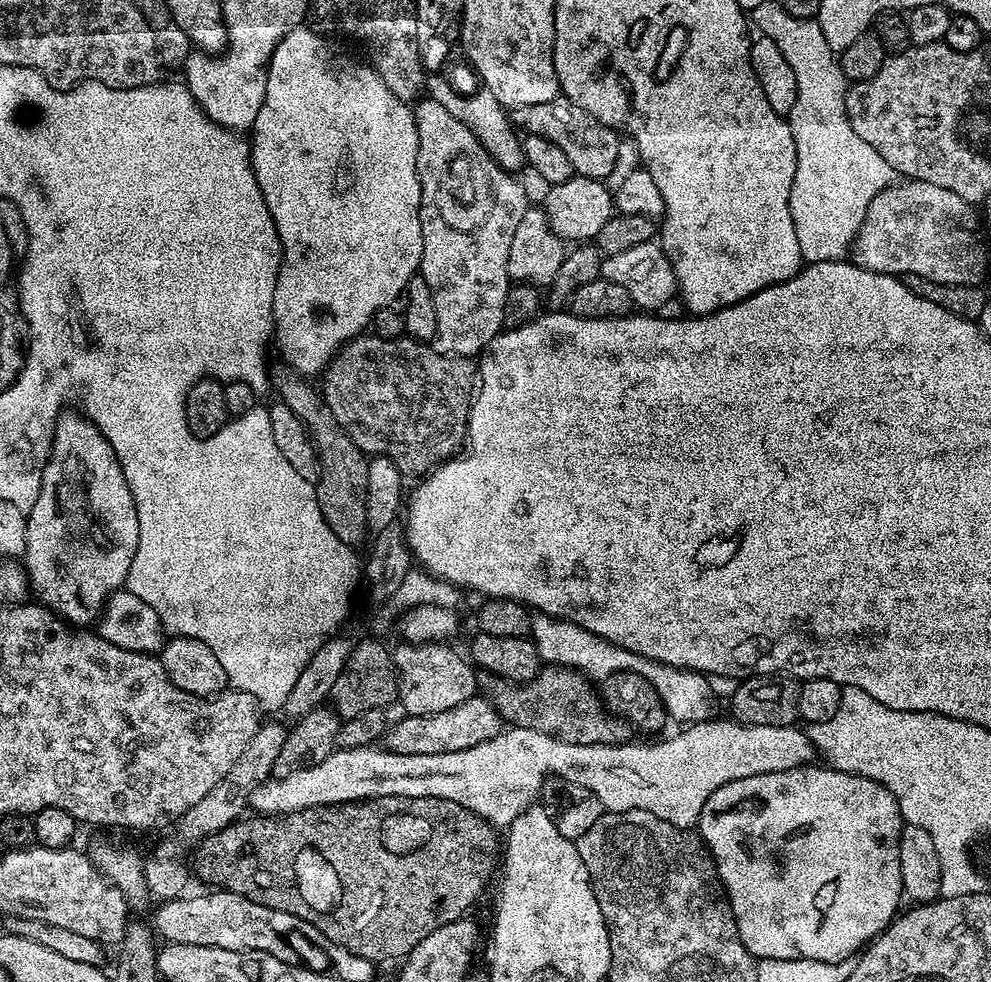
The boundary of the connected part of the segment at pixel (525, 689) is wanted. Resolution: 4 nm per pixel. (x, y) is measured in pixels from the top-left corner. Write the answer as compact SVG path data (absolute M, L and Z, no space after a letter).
M544 666L533 680L522 685L514 685L499 676L481 675L478 688L484 699L494 706L501 721L517 728L538 730L538 734L550 734L567 744L627 744L633 739L634 732L628 721L608 711L600 699L600 693L582 672L563 666Z

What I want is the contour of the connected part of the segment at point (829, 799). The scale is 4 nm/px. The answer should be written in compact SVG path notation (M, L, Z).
M827 766L816 767L778 770L774 774L754 774L750 778L726 782L726 786L714 790L714 794L706 798L706 806L702 806L698 835L712 854L712 860L716 864L716 875L720 877L728 902L732 905L736 925L740 927L740 940L757 961L817 960L839 964L841 960L855 957L865 945L875 940L896 919L902 908L900 900L902 901L904 896L904 887L900 865L900 831L904 829L906 821L900 815L898 802L894 802L894 794L890 794L886 786L864 776L837 772L835 768Z

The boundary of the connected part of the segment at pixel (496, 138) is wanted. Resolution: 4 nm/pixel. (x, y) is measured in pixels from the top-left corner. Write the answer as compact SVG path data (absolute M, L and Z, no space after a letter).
M429 73L425 77L425 95L440 106L445 107L454 118L467 126L472 133L479 138L480 144L498 162L500 168L506 169L510 173L518 172L524 168L526 161L524 158L523 141L512 124L507 109L498 102L490 90L479 87L476 92L462 94L458 92L444 77L443 73Z

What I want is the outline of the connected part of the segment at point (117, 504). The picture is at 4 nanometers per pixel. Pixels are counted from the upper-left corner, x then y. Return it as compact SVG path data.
M98 433L96 438L90 438L90 454L84 454L84 474L80 480L80 498L78 500L38 500L34 502L34 506L26 512L28 525L26 526L26 550L22 557L22 563L28 573L28 583L30 585L31 595L41 605L48 608L49 611L55 613L61 620L72 626L88 626L88 624L99 617L105 602L108 601L116 592L121 591L125 587L128 575L130 574L130 566L134 562L134 554L138 550L138 510L134 506L134 494L130 494L130 486L126 482L126 478L122 474L122 466L118 462L118 458L114 454L114 450L102 433Z

